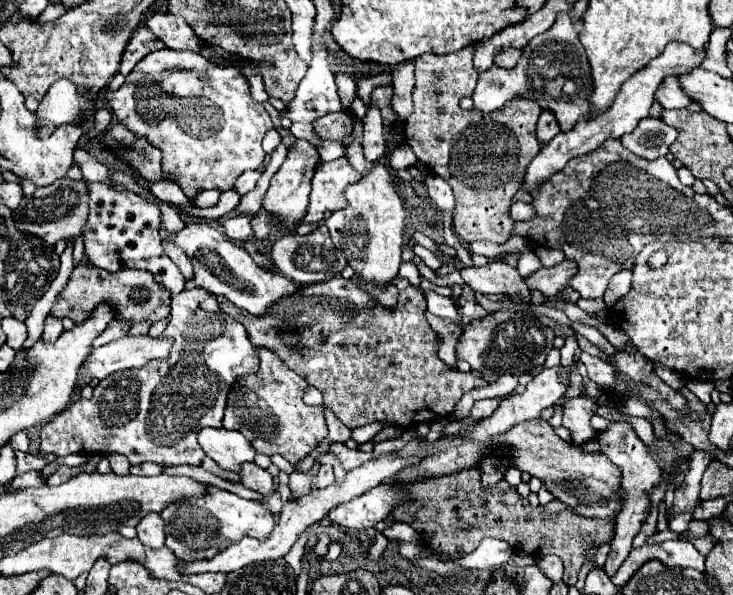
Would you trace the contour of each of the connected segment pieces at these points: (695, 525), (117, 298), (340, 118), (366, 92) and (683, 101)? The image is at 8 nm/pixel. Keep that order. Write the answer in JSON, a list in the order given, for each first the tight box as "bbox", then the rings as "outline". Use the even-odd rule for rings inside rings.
[{"bbox":[679,519,709,541],"outline":[[[691,519],[691,523],[689,523],[687,531],[685,531],[679,539],[689,541],[689,537],[703,537],[703,535],[707,535],[707,533],[709,533],[709,525],[707,525],[707,521],[697,521],[697,519]]]},{"bbox":[49,259,171,325],"outline":[[[85,259],[79,267],[73,269],[65,289],[57,295],[57,303],[51,307],[49,315],[63,319],[69,317],[75,323],[83,323],[99,303],[107,303],[115,309],[115,315],[119,319],[133,319],[133,321],[149,321],[151,325],[167,319],[171,315],[171,293],[159,285],[149,271],[139,269],[123,269],[117,273],[107,273],[103,269],[97,269],[89,265]]]},{"bbox":[313,113,355,141],"outline":[[[327,113],[323,119],[317,119],[313,127],[321,139],[341,141],[343,135],[351,133],[353,121],[355,117],[351,117],[351,113]]]},{"bbox":[355,75,391,103],"outline":[[[377,75],[377,77],[367,77],[367,79],[361,79],[361,81],[357,83],[355,93],[357,93],[357,97],[359,97],[361,101],[369,103],[369,99],[371,99],[371,91],[373,91],[379,83],[389,83],[389,79],[391,79],[391,75]]]},{"bbox":[655,77,691,109],"outline":[[[679,77],[665,79],[655,91],[655,99],[661,103],[663,109],[681,109],[691,103],[691,99],[687,99],[687,95],[679,91]]]}]

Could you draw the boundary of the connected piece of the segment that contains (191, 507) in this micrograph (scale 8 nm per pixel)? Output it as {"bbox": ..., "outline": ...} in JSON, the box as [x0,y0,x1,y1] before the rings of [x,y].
{"bbox":[161,485,275,561],"outline":[[[207,485],[201,497],[189,497],[177,503],[171,503],[161,513],[165,519],[165,545],[169,545],[175,555],[185,555],[187,561],[209,559],[219,553],[221,541],[229,539],[231,543],[241,541],[245,535],[255,539],[267,539],[275,527],[275,519],[269,513],[267,505],[241,499],[235,493],[223,491],[219,487]]]}

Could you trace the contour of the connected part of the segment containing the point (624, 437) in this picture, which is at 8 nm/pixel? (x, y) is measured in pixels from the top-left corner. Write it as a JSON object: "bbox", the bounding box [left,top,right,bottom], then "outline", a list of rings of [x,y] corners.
{"bbox":[597,419,661,577],"outline":[[[627,419],[609,421],[607,429],[597,433],[597,439],[599,439],[601,451],[623,471],[623,483],[621,483],[623,503],[621,503],[621,511],[615,517],[615,537],[611,541],[611,551],[609,551],[605,567],[603,567],[607,571],[607,575],[613,577],[617,573],[617,569],[621,567],[621,563],[627,559],[633,537],[641,531],[643,523],[649,517],[649,509],[651,509],[649,493],[657,487],[657,483],[661,479],[661,467],[659,467],[659,459],[649,453],[647,445],[639,439],[639,435],[635,433],[633,425]]]}

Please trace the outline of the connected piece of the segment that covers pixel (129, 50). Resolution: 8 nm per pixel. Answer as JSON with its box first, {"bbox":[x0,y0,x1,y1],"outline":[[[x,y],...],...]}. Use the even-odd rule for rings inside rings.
{"bbox":[119,27,165,75],"outline":[[[139,27],[139,31],[135,31],[135,35],[131,37],[131,41],[125,47],[123,59],[121,59],[121,67],[119,73],[129,75],[133,71],[133,67],[151,51],[159,51],[165,45],[159,43],[159,39],[155,39],[155,35],[151,35],[151,31],[147,27]]]}

